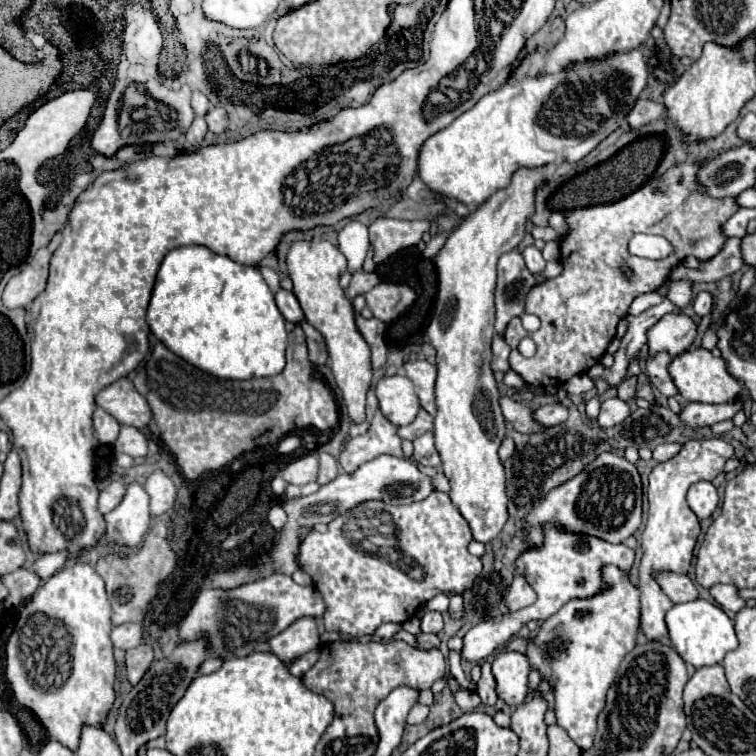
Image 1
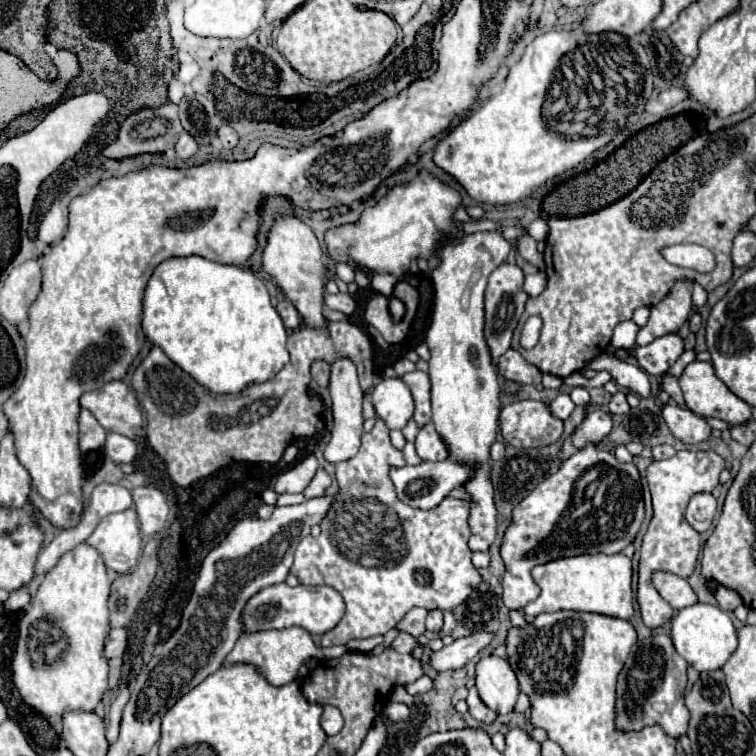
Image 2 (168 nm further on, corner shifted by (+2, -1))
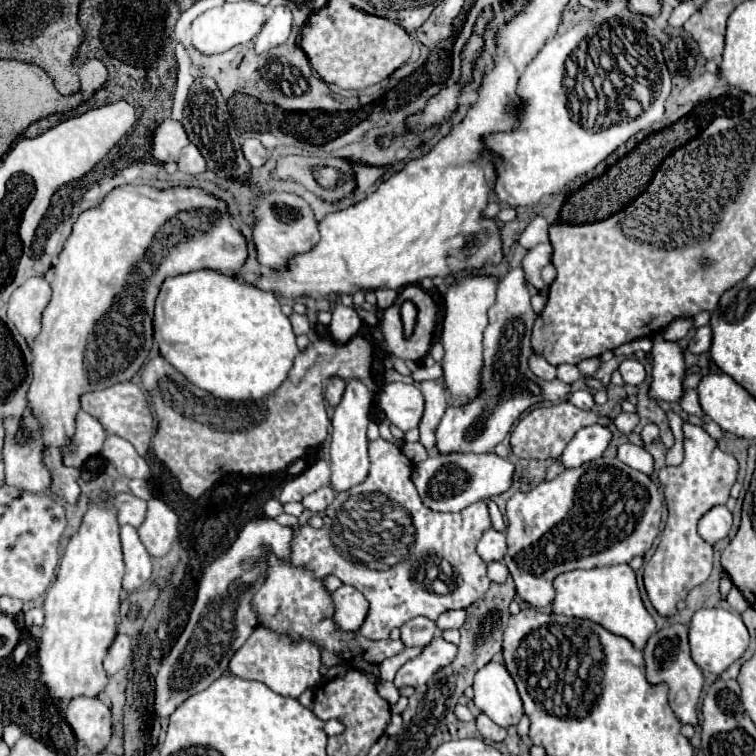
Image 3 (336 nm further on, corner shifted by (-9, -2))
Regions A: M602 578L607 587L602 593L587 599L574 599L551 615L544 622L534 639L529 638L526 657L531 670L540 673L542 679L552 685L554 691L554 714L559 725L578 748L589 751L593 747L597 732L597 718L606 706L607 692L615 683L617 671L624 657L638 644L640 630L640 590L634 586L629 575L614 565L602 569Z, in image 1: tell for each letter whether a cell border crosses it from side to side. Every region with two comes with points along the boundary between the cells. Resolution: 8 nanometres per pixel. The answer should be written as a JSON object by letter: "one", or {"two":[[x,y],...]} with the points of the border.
{"A":"one"}

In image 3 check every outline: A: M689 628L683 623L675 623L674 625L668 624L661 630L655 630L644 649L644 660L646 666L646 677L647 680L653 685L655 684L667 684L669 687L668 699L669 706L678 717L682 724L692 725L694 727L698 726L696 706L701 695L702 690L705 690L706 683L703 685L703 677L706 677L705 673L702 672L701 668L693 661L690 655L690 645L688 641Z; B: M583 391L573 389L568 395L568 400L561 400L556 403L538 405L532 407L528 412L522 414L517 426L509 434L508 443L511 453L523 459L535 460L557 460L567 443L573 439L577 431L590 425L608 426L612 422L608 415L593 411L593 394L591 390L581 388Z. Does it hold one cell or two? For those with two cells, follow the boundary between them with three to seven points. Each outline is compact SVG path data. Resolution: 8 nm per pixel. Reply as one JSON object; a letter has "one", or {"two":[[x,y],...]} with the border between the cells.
{"A":"one","B":{"two":[[567,400],[580,408],[592,410]]}}

